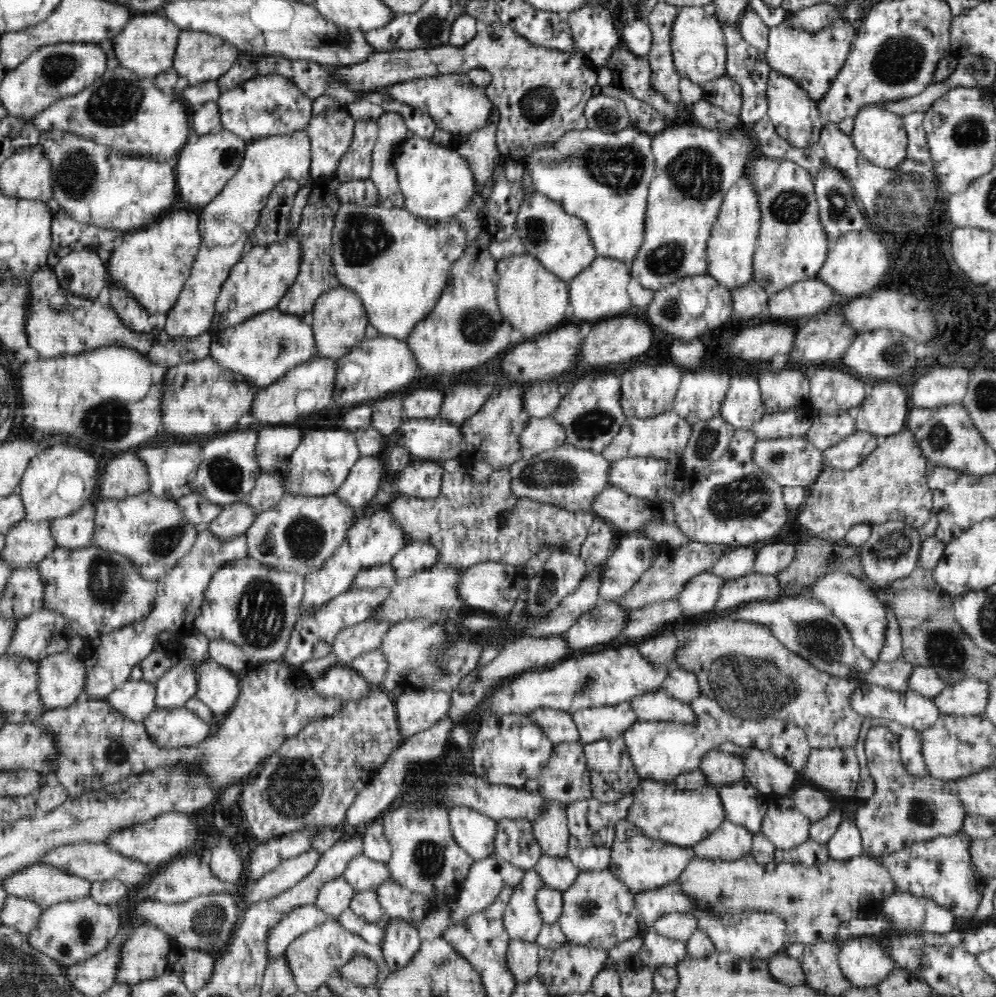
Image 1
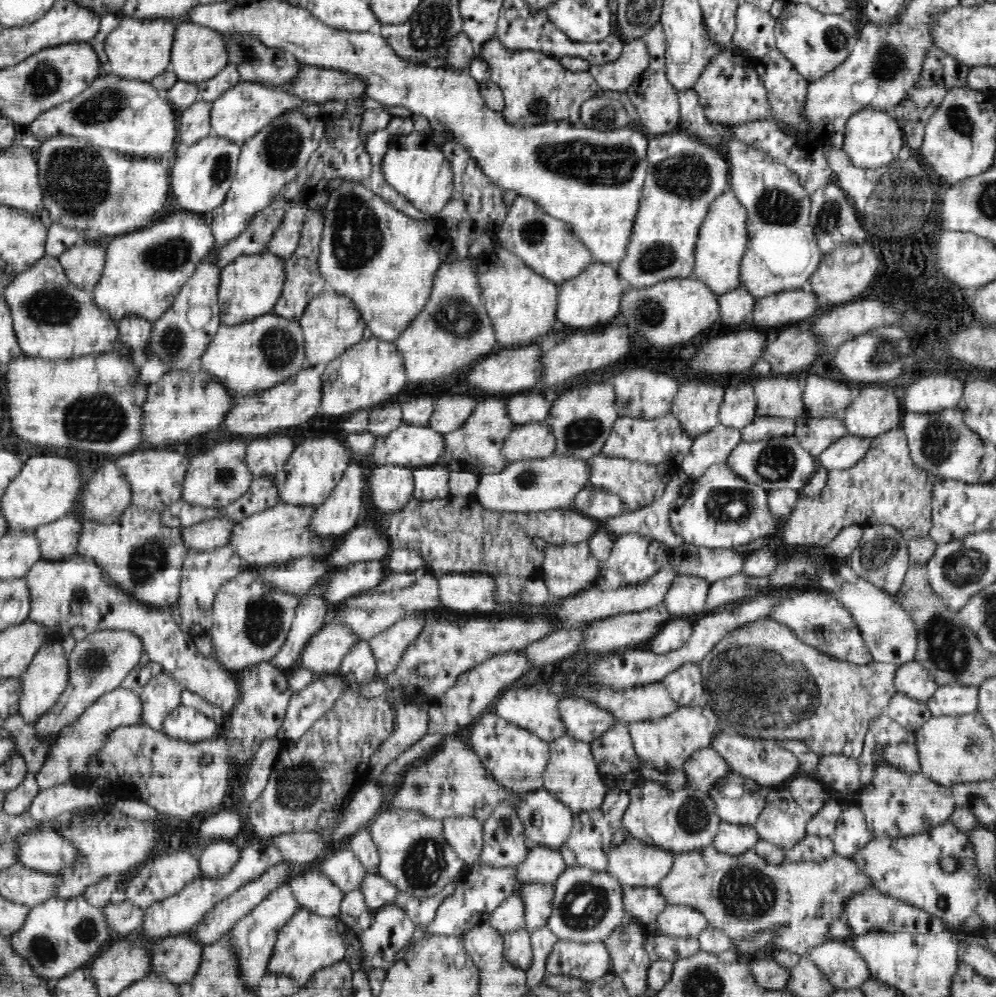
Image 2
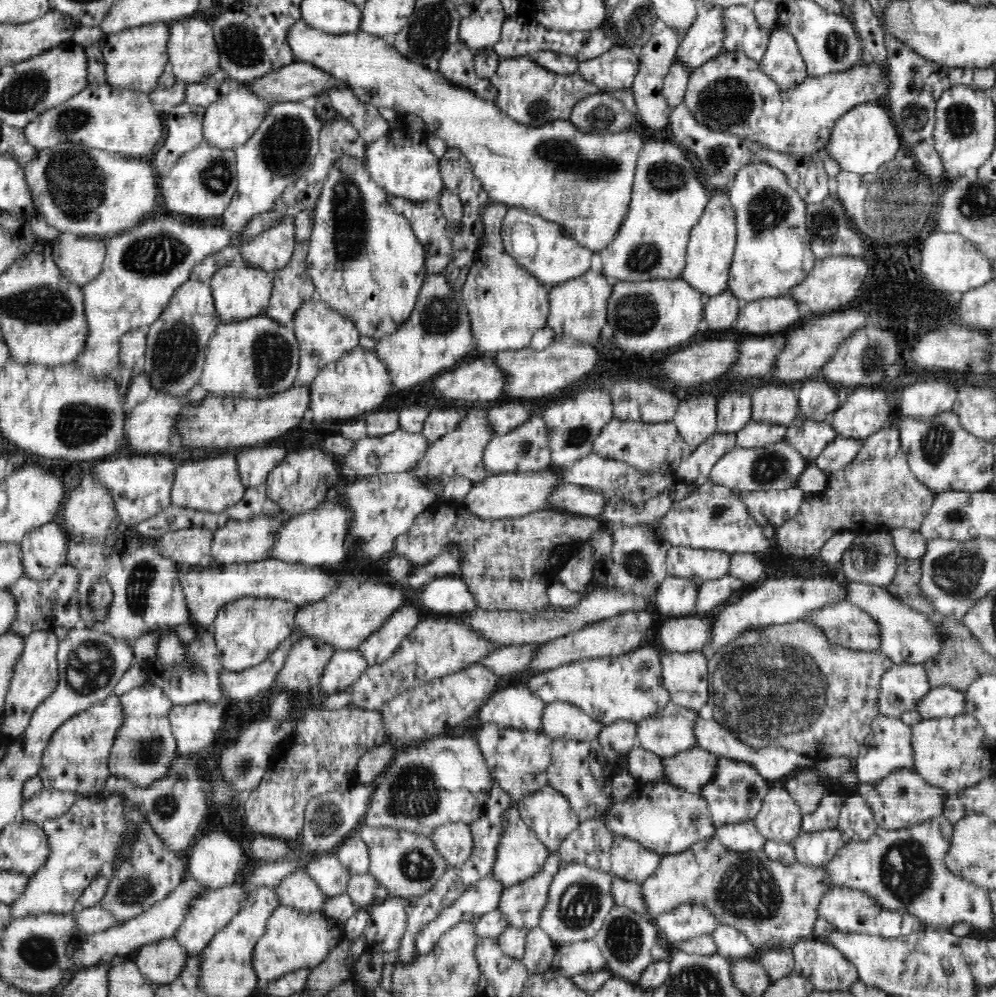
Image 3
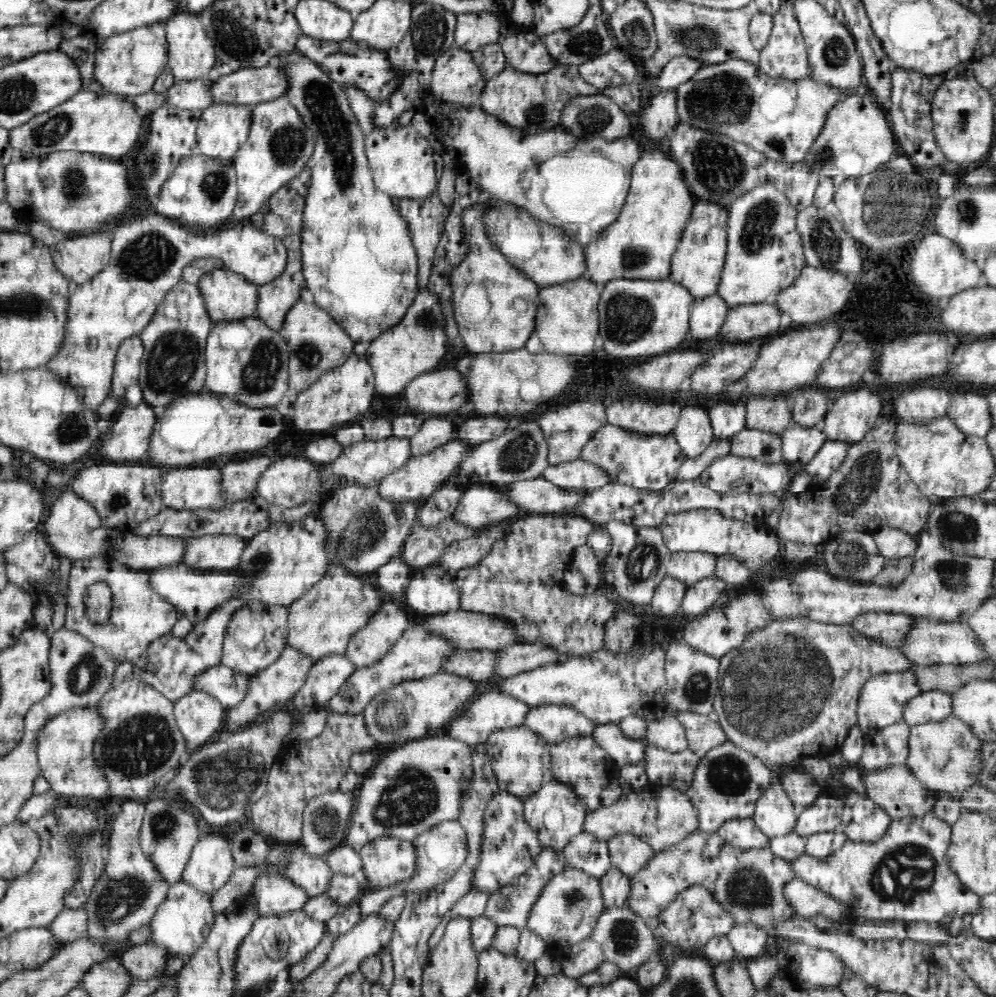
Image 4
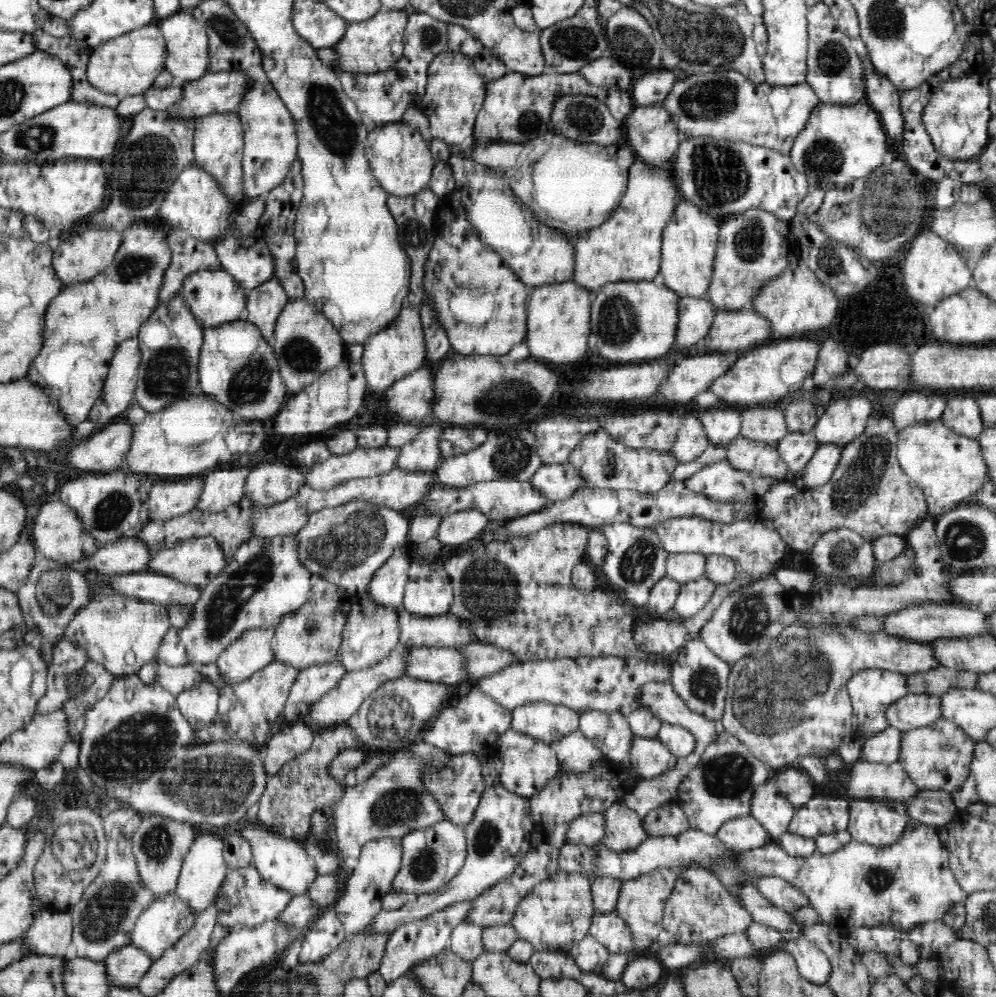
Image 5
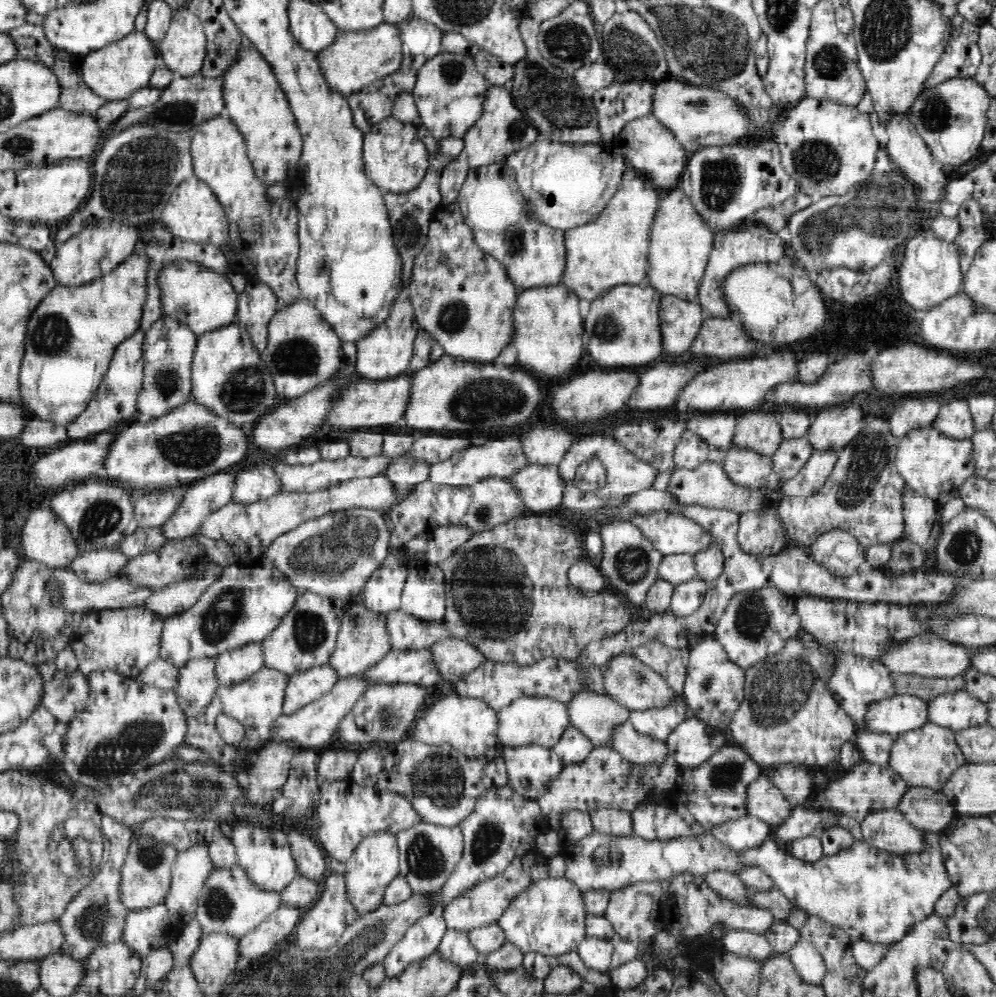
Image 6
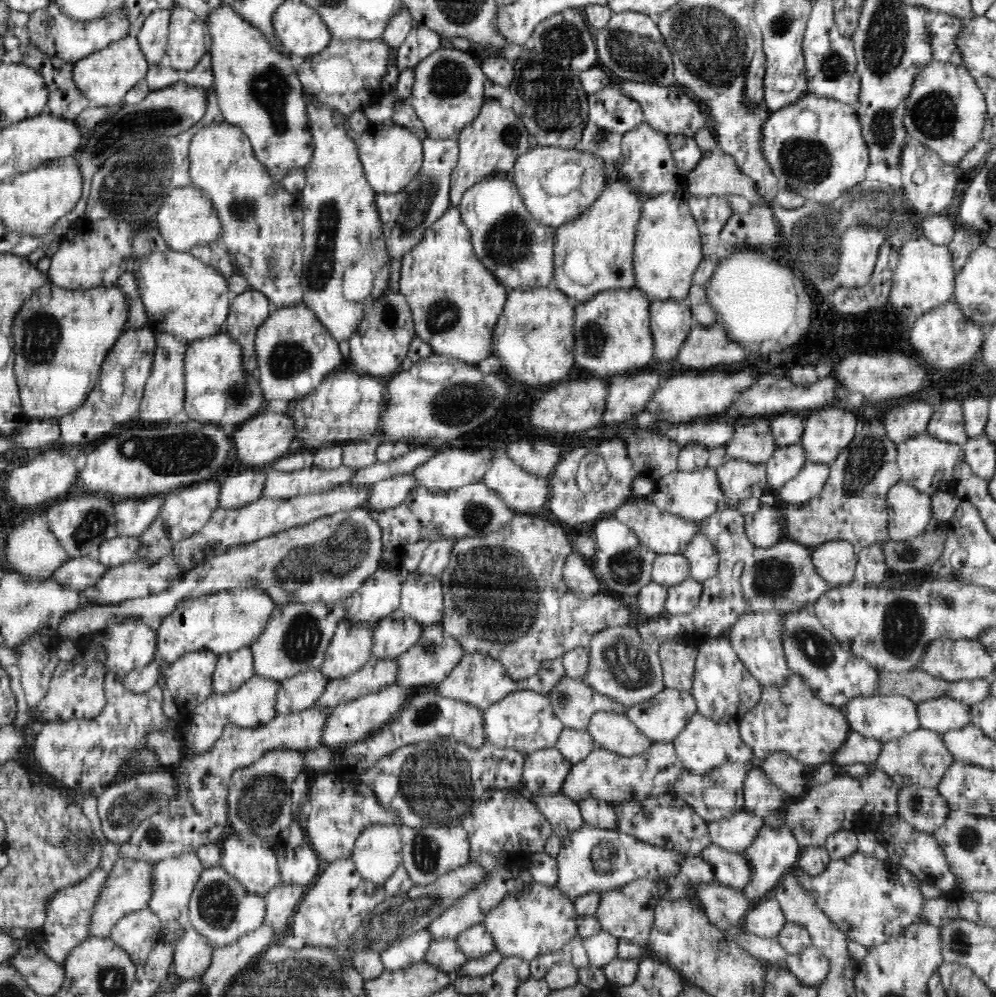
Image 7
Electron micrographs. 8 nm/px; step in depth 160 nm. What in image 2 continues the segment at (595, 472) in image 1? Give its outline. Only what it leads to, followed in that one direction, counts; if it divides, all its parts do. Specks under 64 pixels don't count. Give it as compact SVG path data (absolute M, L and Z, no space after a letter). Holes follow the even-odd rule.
M552 454L544 459L522 459L510 462L502 472L479 475L474 495L486 509L508 512L538 512L570 508L572 498L590 483L586 459L562 458Z

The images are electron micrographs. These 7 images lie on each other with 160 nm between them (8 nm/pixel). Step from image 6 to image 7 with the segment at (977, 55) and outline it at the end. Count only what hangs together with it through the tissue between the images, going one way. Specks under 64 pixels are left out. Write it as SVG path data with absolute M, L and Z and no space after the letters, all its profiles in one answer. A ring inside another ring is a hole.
M938 13L930 24L929 28L934 36L932 36L932 50L933 56L938 61L951 61L952 64L963 66L961 62L960 51L957 50L955 44L953 44L953 38L955 33L959 31L965 24L966 19L952 16L946 13Z

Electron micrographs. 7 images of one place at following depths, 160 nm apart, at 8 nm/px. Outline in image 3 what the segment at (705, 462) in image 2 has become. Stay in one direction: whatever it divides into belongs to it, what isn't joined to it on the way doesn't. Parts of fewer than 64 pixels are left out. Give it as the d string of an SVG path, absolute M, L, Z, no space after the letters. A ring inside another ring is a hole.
M718 433L709 436L690 456L674 469L677 479L688 481L706 480L714 464L736 447L735 433Z

